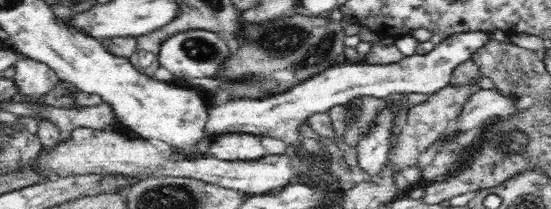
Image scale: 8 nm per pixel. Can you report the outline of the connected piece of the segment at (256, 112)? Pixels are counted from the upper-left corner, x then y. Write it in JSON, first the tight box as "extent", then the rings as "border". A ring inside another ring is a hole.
{"extent":[175,32,489,161],"border":[[[461,32],[438,39],[435,47],[427,54],[411,54],[395,63],[387,65],[343,63],[331,66],[327,70],[313,75],[297,86],[279,94],[264,96],[263,98],[233,97],[223,98],[219,104],[208,107],[202,137],[190,147],[175,150],[175,155],[185,157],[185,161],[199,161],[209,154],[210,142],[221,134],[245,133],[253,134],[259,138],[271,136],[285,142],[285,144],[299,146],[301,142],[300,126],[308,118],[319,113],[328,112],[334,106],[342,104],[353,105],[363,96],[385,98],[391,94],[421,94],[431,95],[450,85],[453,71],[471,60],[479,48],[489,42],[488,33]]]}

